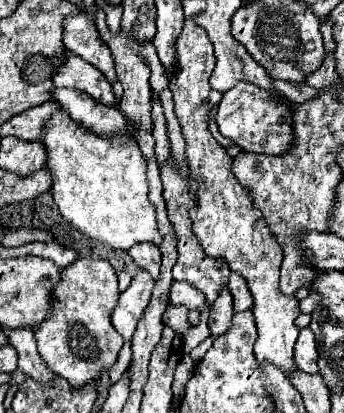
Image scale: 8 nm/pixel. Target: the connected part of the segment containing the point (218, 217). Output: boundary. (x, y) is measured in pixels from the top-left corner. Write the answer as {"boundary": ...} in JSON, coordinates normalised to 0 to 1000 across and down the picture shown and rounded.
{"boundary":[[[564,39],[541,44],[535,73],[517,87],[517,174],[494,189],[494,218],[506,228],[512,281],[541,334],[541,383],[558,416],[558,431],[576,446],[576,494],[552,513],[564,538],[564,562],[616,625],[651,625],[669,639],[669,654],[703,663],[721,683],[721,697],[738,717],[738,775],[750,794],[750,828],[738,857],[750,881],[797,881],[837,915],[866,901],[855,877],[855,833],[872,799],[855,775],[872,765],[872,741],[855,717],[831,717],[808,697],[808,654],[820,634],[820,600],[802,571],[785,562],[773,528],[738,499],[727,465],[686,436],[674,416],[680,383],[657,368],[645,349],[628,344],[605,310],[605,276],[640,247],[645,223],[628,223],[610,208],[610,184],[628,160],[622,116],[605,97],[593,68],[564,53]]]}

